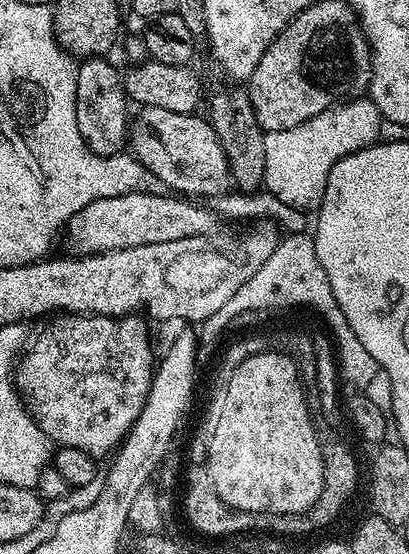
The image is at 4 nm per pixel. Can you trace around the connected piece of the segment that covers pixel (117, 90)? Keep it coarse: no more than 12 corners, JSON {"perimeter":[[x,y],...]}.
{"perimeter":[[106,58],[78,64],[76,126],[96,154],[127,147],[124,76]]}

